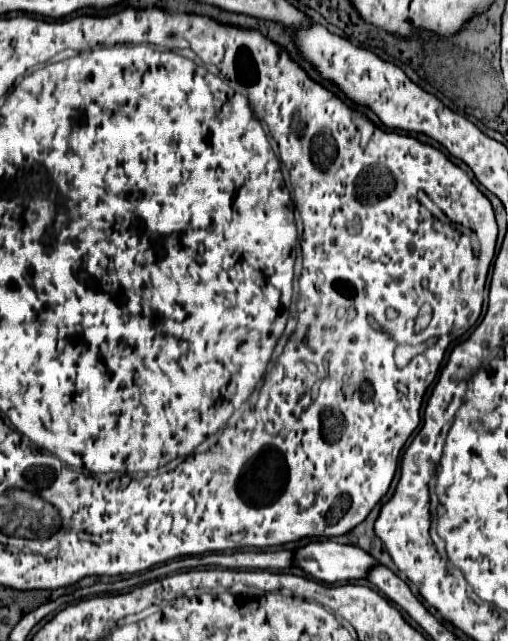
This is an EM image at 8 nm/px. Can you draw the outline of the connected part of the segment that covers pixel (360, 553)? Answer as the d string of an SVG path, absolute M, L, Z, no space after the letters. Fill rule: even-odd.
M333 540L311 542L297 550L297 568L321 582L365 580L379 562L365 550Z

